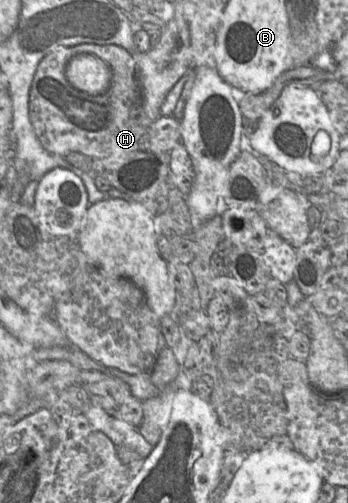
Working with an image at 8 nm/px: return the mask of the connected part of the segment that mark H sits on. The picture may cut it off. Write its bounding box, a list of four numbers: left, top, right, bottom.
[29,44,173,217]

